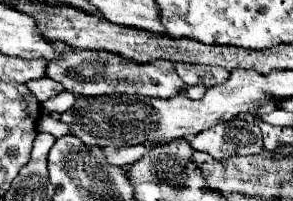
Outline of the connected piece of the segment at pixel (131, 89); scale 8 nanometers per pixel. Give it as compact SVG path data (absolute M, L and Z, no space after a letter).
M72 49L60 61L46 65L46 77L64 85L66 91L82 97L98 95L142 95L142 97L162 97L168 99L178 95L184 83L180 81L176 69L168 61L154 61L148 65L132 63L116 53L108 51L82 51Z

